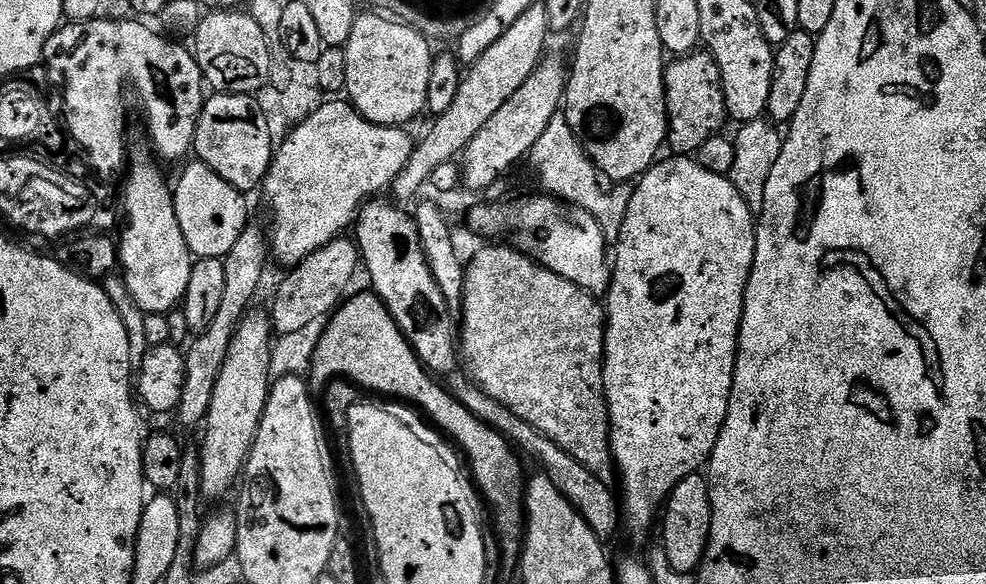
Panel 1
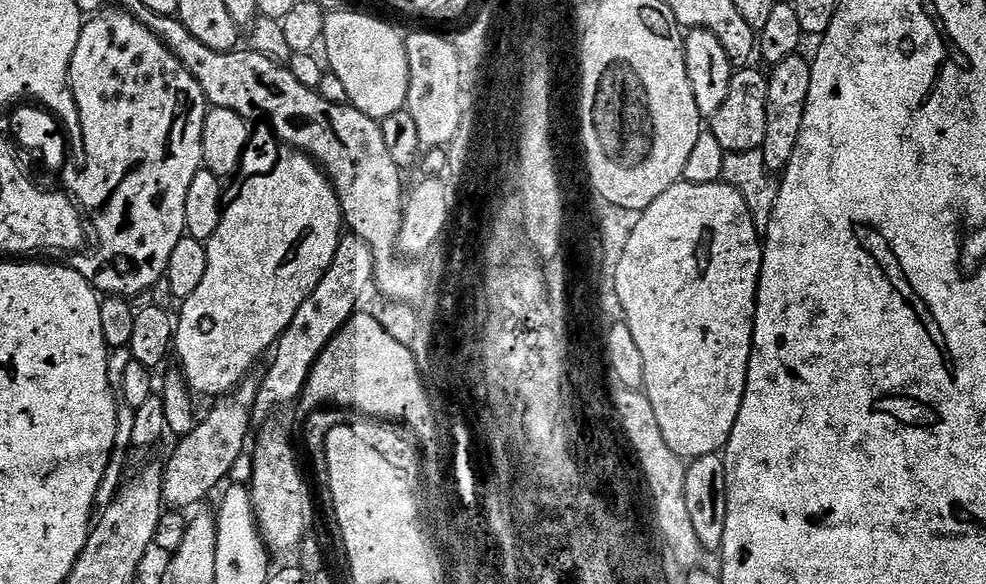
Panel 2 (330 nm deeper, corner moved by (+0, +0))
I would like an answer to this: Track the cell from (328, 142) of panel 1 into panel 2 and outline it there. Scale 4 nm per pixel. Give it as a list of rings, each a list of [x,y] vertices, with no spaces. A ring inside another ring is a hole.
[[[287,146],[276,147],[280,148],[274,149],[268,156],[269,162],[272,163],[272,169],[270,169],[269,172],[252,172],[252,168],[248,165],[248,162],[241,163],[239,175],[237,175],[234,180],[234,183],[236,183],[236,197],[234,197],[229,204],[227,201],[226,207],[223,209],[220,217],[218,230],[206,241],[206,247],[208,249],[206,278],[202,278],[202,286],[198,286],[198,290],[194,290],[194,294],[190,294],[187,300],[179,305],[180,320],[178,316],[174,324],[174,356],[180,359],[178,368],[183,375],[184,383],[192,389],[197,397],[227,397],[229,394],[235,393],[243,380],[249,379],[251,372],[248,371],[250,371],[264,355],[265,359],[265,357],[273,351],[276,341],[283,336],[286,329],[290,326],[290,322],[294,318],[298,306],[302,306],[302,302],[306,302],[306,298],[314,290],[314,286],[318,286],[318,282],[324,277],[324,272],[330,266],[330,262],[334,258],[334,254],[338,250],[342,239],[342,217],[339,203],[331,202],[332,204],[320,204],[323,200],[329,199],[331,201],[334,196],[334,189],[328,177],[324,175],[316,161],[303,151],[293,150]]]

